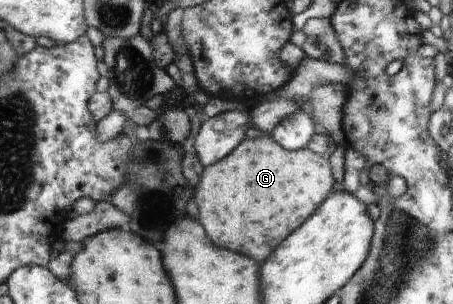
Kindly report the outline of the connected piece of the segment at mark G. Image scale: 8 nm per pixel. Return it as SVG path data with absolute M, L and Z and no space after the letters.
M270 135L254 139L246 137L239 147L230 152L234 152L234 156L226 156L226 160L221 159L218 164L204 167L193 197L200 208L200 220L206 224L206 232L210 232L210 240L214 240L214 244L220 248L230 248L264 262L274 252L274 248L300 224L304 224L332 192L334 178L326 158L310 150L288 152L280 146Z

